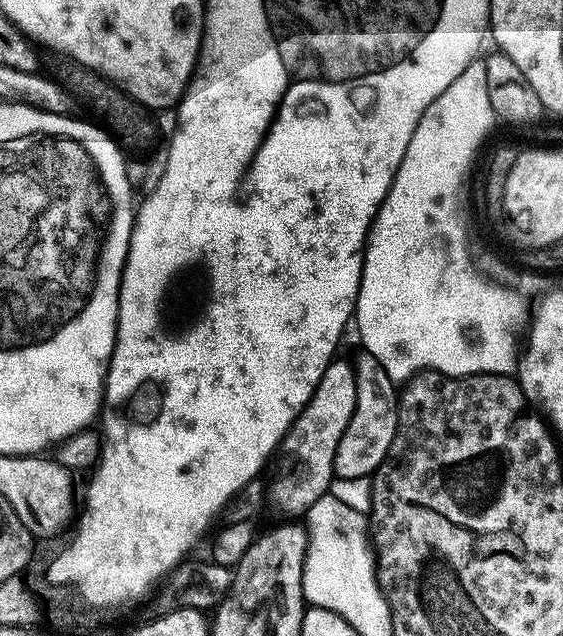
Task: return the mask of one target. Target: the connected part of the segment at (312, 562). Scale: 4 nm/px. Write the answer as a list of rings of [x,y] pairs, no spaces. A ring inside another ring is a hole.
[[[325,495],[308,508],[308,540],[306,562],[302,572],[302,595],[311,606],[325,609],[334,601],[362,601],[362,590],[369,597],[379,592],[376,557],[368,536],[368,521],[346,501]]]

